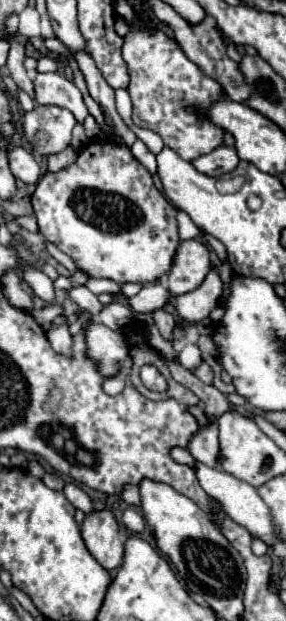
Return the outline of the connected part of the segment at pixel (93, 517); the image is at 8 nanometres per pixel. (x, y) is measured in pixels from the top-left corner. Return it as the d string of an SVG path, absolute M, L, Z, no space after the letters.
M110 509L92 511L84 517L82 539L92 553L92 557L108 571L122 563L124 543L120 541L118 521Z

